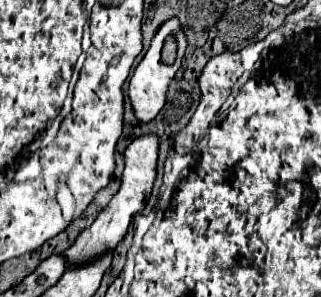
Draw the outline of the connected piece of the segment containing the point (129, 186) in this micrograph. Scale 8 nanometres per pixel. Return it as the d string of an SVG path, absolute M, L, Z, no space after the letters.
M150 132L150 134L142 134L138 138L134 138L126 152L124 152L124 158L126 158L126 168L124 168L124 174L122 174L122 184L120 184L120 190L112 196L112 200L108 202L108 206L98 214L98 218L94 220L94 224L90 228L86 228L78 238L76 242L64 252L68 264L80 264L80 260L92 260L100 254L104 254L106 250L112 250L122 238L124 234L128 232L134 216L138 216L148 198L150 198L150 192L152 192L152 184L154 184L154 178L156 178L156 160L158 160L158 148L160 148L160 136Z

